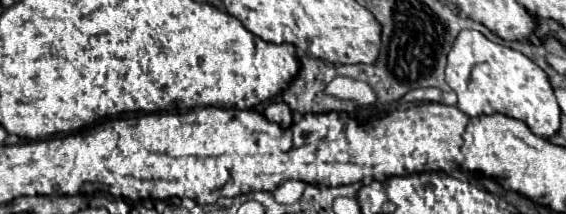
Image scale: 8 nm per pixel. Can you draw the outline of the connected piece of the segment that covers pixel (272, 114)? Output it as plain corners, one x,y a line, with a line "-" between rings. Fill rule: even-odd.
277,101
277,103
267,105
267,107
265,107
265,111
263,111
263,115
265,115
269,121
277,121
277,123
279,123
279,125
283,125
283,127
289,127
289,125
291,125
291,121
293,121
289,105
287,105
287,103
283,103
283,101

